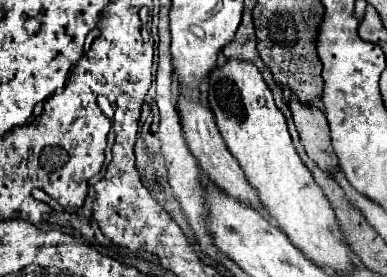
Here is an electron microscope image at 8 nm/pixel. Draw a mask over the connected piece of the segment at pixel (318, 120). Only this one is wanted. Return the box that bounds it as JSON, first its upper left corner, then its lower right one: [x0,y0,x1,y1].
[289,95,337,171]

